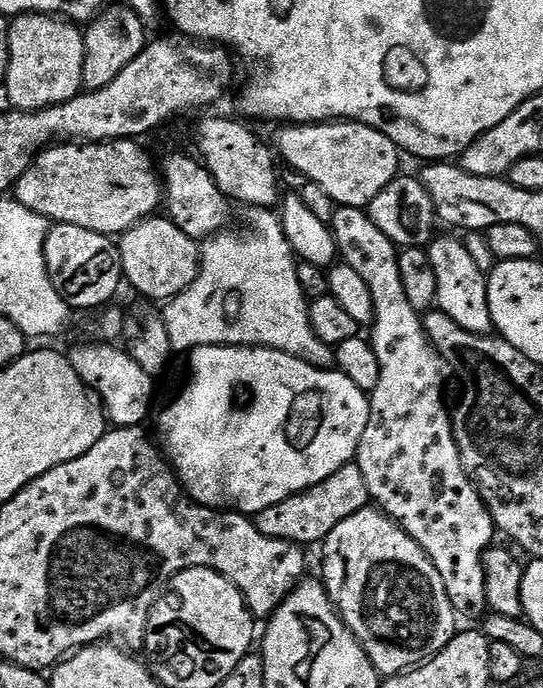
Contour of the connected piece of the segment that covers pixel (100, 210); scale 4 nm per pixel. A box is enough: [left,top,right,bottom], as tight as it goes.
[14,139,162,238]

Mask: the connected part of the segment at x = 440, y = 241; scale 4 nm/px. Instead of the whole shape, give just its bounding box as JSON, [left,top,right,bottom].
[426,236,494,335]

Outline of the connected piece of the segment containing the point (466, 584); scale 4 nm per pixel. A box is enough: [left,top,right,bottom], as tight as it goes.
[330,207,498,617]

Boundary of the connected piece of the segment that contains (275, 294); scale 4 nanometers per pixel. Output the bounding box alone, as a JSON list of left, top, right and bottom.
[162,210,334,369]

